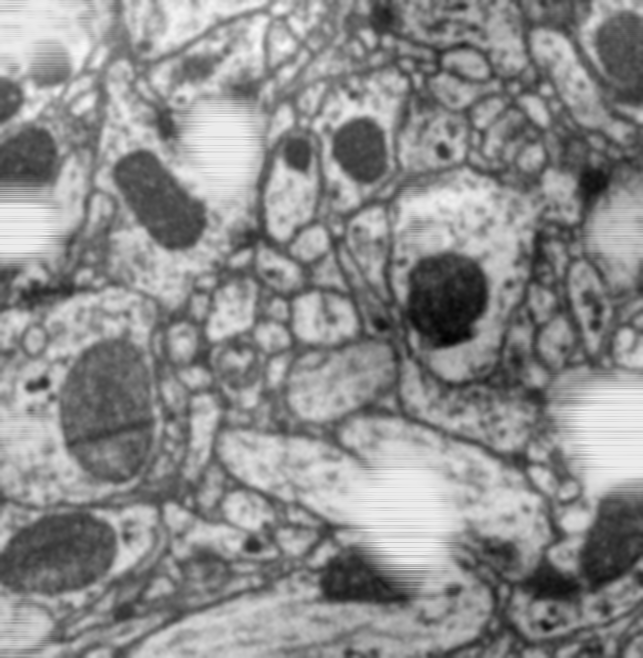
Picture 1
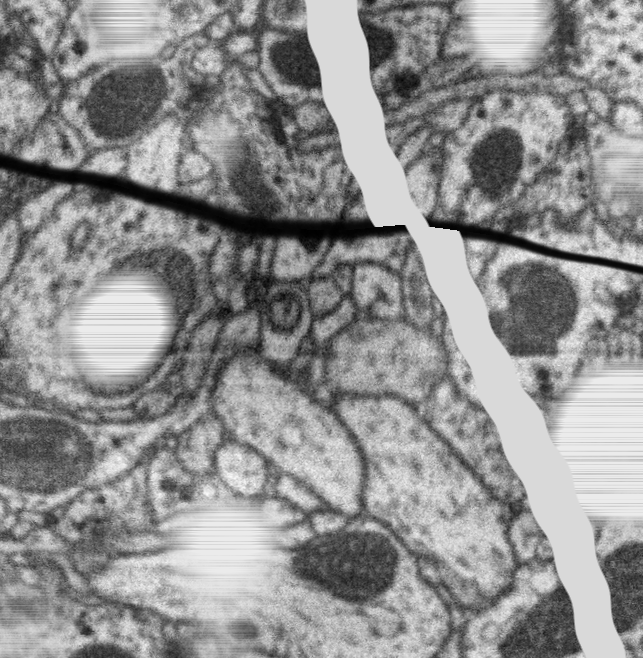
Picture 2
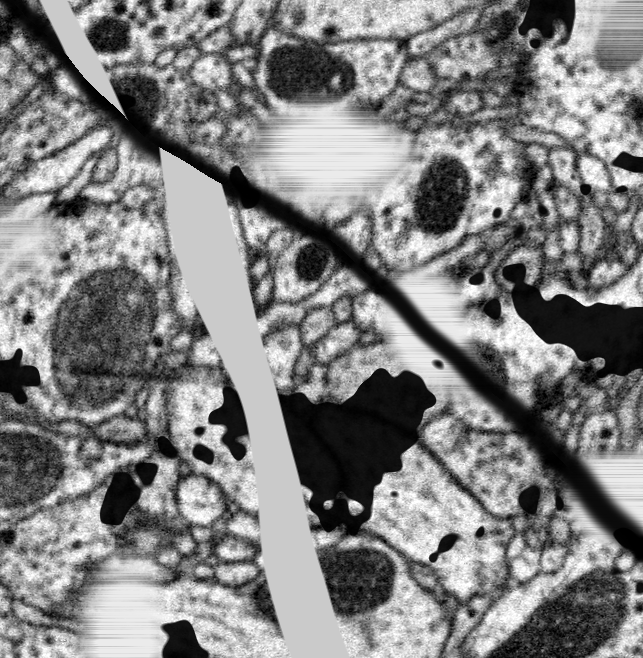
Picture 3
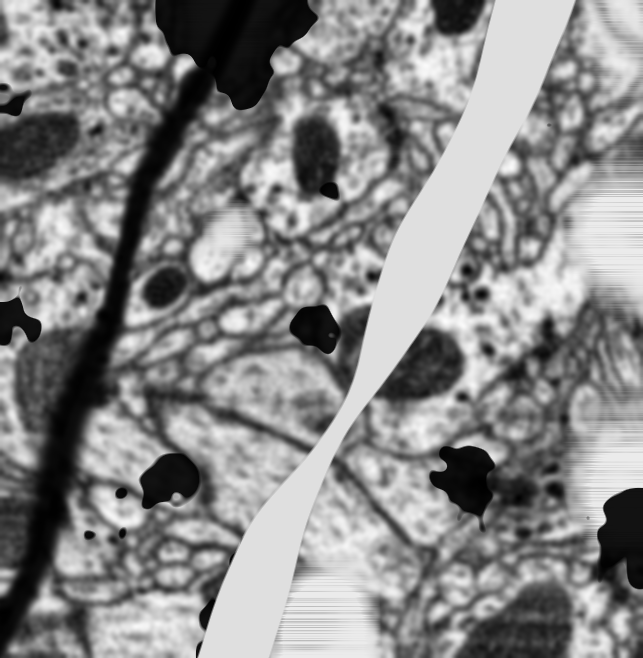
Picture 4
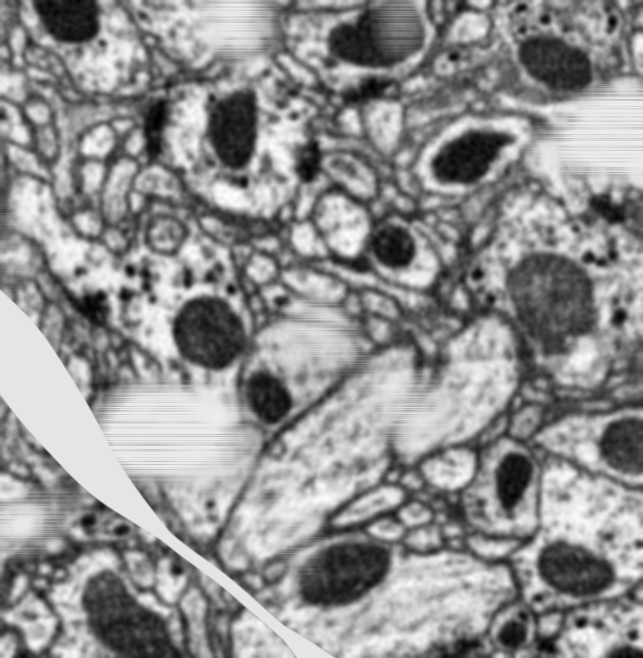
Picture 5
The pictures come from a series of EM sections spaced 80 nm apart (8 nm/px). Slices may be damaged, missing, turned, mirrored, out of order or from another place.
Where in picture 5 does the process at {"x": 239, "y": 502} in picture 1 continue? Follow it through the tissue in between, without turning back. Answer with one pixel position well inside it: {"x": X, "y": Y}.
{"x": 451, "y": 470}

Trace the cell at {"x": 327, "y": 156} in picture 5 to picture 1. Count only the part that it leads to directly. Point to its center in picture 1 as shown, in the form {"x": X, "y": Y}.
{"x": 284, "y": 116}

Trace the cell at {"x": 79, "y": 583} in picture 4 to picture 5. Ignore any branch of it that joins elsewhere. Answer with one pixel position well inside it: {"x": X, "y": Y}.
{"x": 487, "y": 548}

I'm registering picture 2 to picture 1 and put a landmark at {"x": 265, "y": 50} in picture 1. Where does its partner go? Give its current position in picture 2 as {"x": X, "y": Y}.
{"x": 437, "y": 44}

